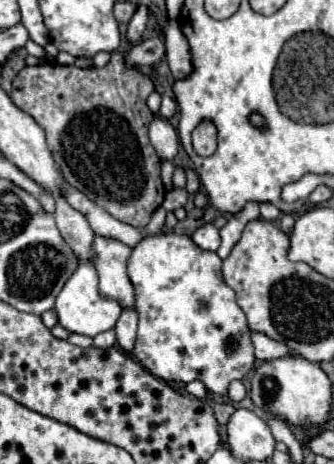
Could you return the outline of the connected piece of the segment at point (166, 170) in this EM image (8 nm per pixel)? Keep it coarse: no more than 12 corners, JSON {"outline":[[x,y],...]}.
{"outline":[[171,161],[161,163],[161,177],[167,191],[173,189]]}

